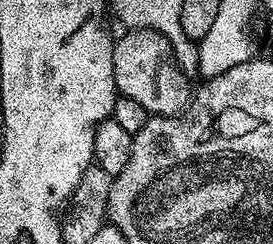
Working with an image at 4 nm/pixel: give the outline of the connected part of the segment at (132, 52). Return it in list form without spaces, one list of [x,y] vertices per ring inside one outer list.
[[[148,27],[138,29],[127,29],[124,35],[114,40],[113,55],[111,56],[111,78],[116,92],[124,99],[137,101],[147,110],[148,116],[177,115],[187,110],[193,98],[192,80],[184,75],[182,69],[175,60],[174,49],[166,35],[160,31],[150,31]]]

